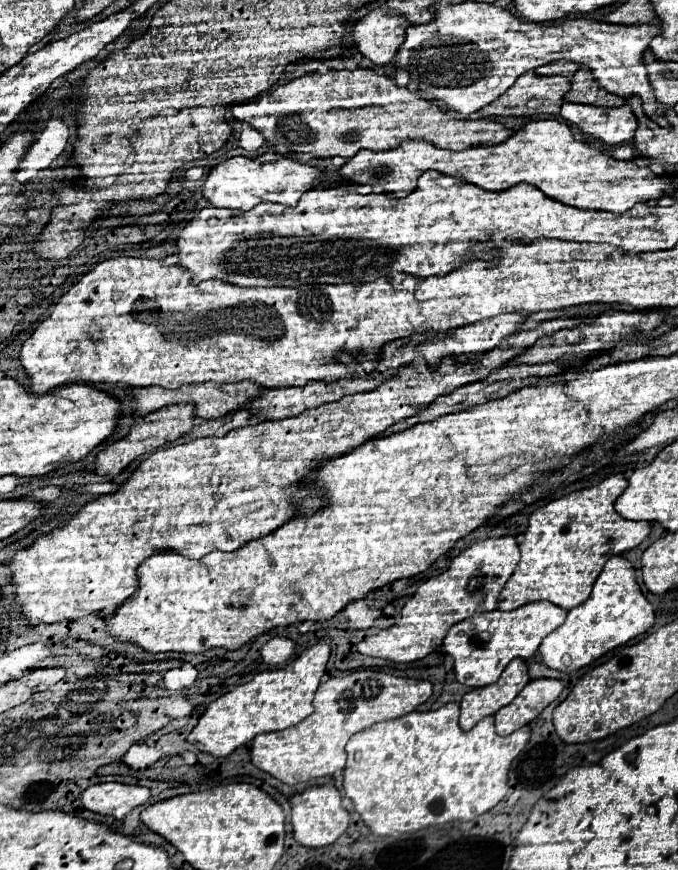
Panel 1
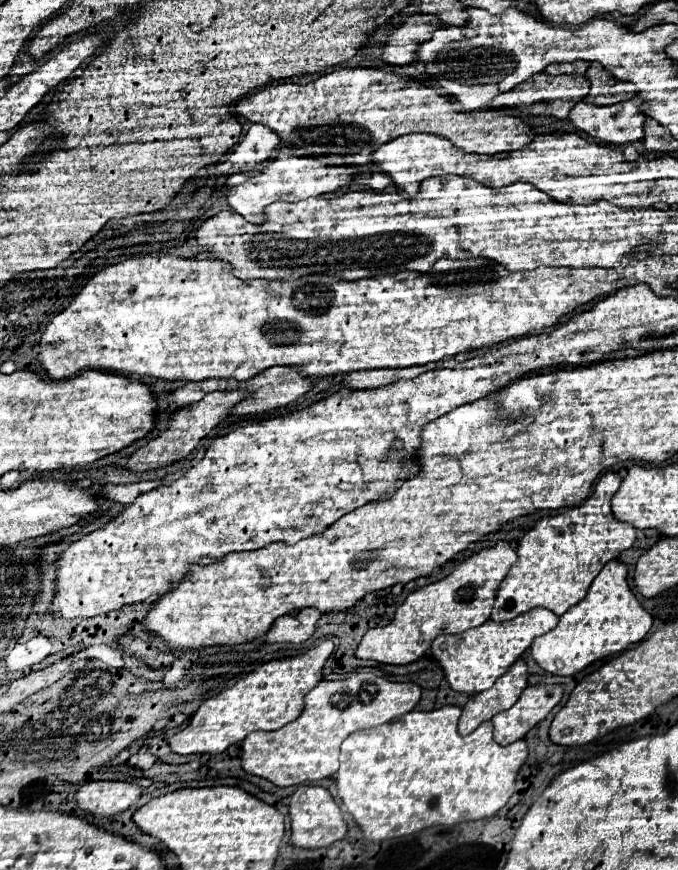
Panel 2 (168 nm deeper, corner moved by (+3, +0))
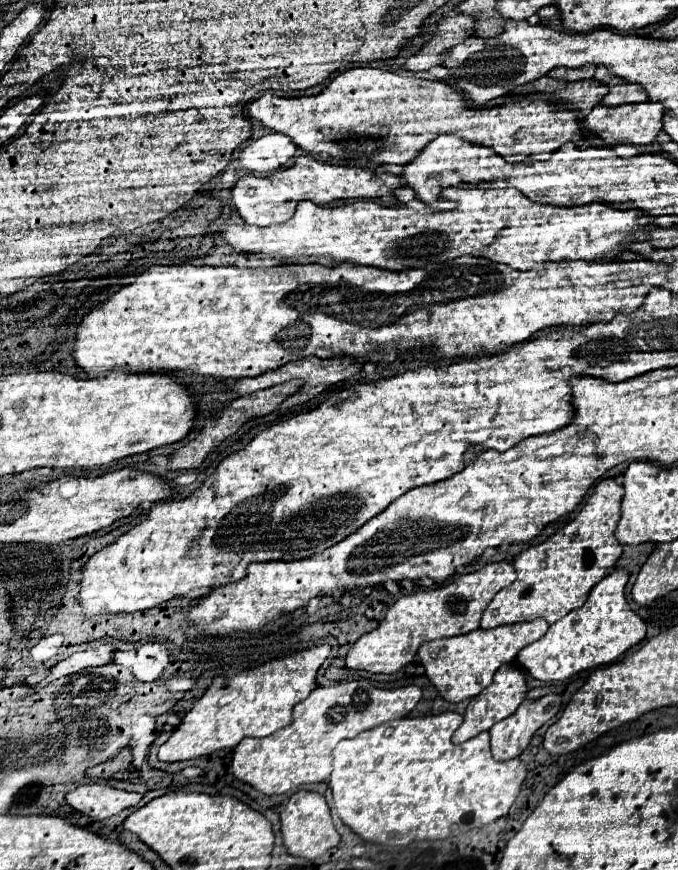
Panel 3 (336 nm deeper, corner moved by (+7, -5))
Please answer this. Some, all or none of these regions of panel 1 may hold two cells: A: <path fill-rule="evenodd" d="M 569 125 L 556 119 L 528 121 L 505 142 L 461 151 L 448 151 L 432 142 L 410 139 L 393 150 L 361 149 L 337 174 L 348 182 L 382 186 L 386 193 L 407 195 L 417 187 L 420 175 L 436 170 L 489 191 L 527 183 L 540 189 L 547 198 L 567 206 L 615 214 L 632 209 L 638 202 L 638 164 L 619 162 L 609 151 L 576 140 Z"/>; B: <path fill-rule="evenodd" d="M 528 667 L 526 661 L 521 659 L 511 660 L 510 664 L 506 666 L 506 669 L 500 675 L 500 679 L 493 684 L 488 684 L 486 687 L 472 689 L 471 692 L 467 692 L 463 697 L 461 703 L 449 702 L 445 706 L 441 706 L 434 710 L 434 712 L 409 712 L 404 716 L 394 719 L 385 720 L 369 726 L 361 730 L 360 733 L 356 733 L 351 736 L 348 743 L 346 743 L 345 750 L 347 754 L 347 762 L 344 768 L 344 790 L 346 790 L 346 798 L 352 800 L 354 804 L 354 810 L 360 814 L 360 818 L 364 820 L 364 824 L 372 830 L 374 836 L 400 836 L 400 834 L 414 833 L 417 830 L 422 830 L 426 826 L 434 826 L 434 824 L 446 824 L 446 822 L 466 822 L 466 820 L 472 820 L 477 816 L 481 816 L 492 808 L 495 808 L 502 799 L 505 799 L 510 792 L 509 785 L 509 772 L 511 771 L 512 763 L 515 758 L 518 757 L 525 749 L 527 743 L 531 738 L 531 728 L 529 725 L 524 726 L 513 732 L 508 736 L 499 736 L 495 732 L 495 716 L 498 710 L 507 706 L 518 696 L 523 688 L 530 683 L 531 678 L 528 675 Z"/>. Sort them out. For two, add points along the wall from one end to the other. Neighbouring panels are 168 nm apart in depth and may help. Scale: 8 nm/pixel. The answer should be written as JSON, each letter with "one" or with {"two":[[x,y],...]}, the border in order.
{"A":"one","B":{"two":[[460,703],[458,725],[461,729],[468,730],[483,717],[492,716]]}}

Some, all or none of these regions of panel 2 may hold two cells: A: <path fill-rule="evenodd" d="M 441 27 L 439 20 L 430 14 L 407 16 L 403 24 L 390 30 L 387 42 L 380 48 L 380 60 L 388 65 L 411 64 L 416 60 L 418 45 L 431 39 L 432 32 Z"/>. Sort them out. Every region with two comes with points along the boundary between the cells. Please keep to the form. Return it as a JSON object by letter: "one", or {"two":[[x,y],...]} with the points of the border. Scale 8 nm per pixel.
{"A":"one"}

